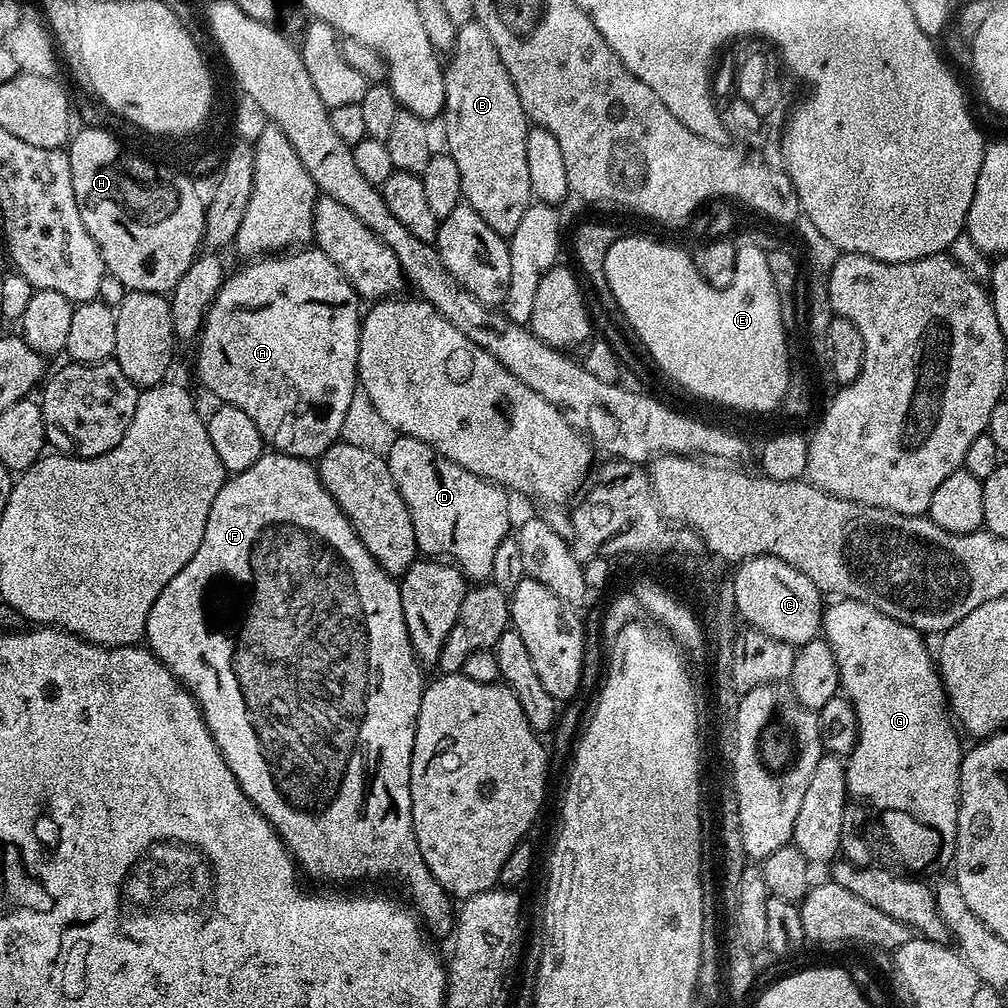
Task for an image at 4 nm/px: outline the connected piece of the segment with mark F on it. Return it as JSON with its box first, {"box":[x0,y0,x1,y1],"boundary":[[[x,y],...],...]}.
{"box":[144,450,453,937],"boundary":[[[268,450],[258,458],[258,462],[254,462],[254,466],[250,466],[250,470],[237,472],[225,479],[222,490],[218,490],[218,498],[214,498],[214,506],[210,506],[206,530],[202,530],[202,542],[198,550],[194,550],[194,558],[190,558],[190,562],[186,562],[186,566],[182,566],[182,570],[178,570],[178,574],[166,582],[166,586],[162,586],[162,594],[158,594],[154,606],[150,606],[144,640],[148,651],[153,652],[192,693],[238,786],[242,786],[246,798],[250,798],[252,805],[268,819],[272,829],[288,847],[299,871],[307,879],[309,876],[312,880],[336,884],[339,880],[364,880],[367,876],[376,880],[379,876],[389,876],[404,887],[408,895],[407,903],[415,909],[423,927],[433,937],[447,937],[453,931],[453,897],[430,874],[418,850],[412,825],[410,762],[414,754],[416,719],[420,713],[420,700],[424,696],[426,680],[420,677],[422,665],[416,659],[406,630],[400,585],[380,569],[370,550],[362,546],[344,511],[338,502],[334,502],[326,486],[322,486],[317,465],[313,461]]]}

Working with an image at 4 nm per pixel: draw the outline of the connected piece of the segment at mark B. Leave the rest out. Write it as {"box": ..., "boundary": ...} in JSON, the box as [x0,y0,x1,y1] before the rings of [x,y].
{"box":[442,18,534,238],"boundary":[[[475,18],[465,20],[456,29],[456,41],[450,55],[447,57],[446,67],[444,68],[444,89],[446,90],[444,111],[442,113],[444,140],[448,143],[446,145],[448,155],[452,156],[454,163],[458,165],[458,178],[462,178],[463,203],[469,204],[482,217],[482,222],[486,222],[486,226],[490,226],[490,230],[494,230],[499,236],[509,238],[514,234],[514,230],[517,229],[518,222],[522,219],[522,214],[526,212],[528,206],[534,200],[532,187],[530,186],[530,169],[526,167],[526,138],[528,137],[530,121],[528,115],[522,110],[522,102],[518,102],[518,90],[514,90],[514,82],[510,82],[510,74],[506,74],[506,66],[502,66],[502,58],[498,58],[498,50],[494,46],[486,26],[479,24]]]}

